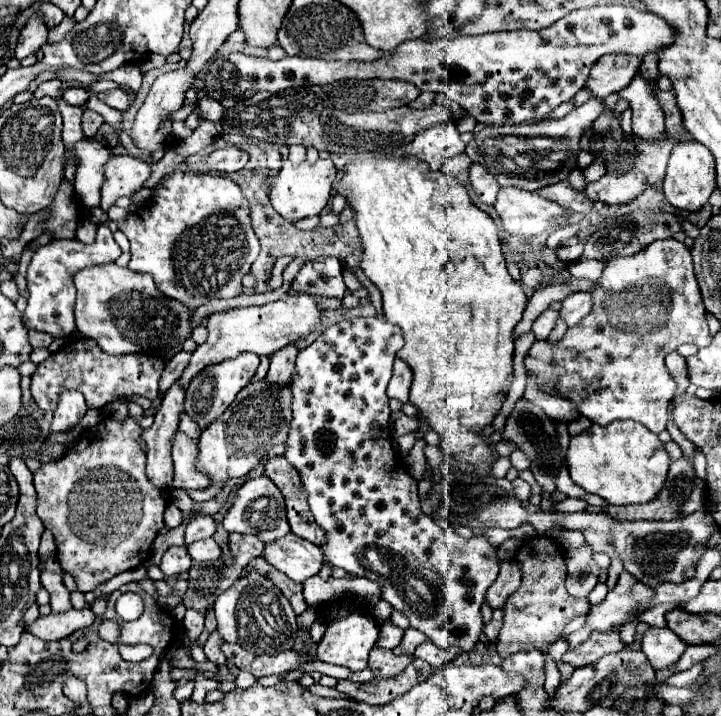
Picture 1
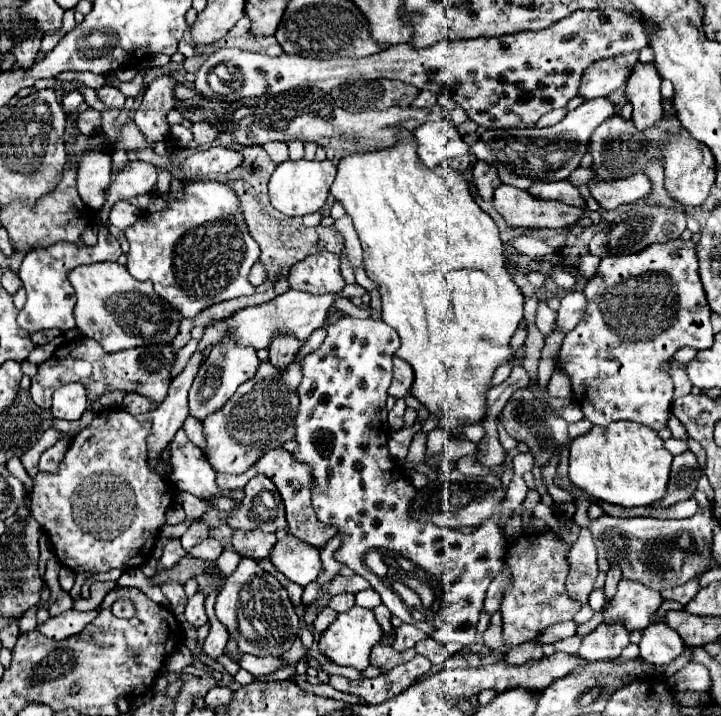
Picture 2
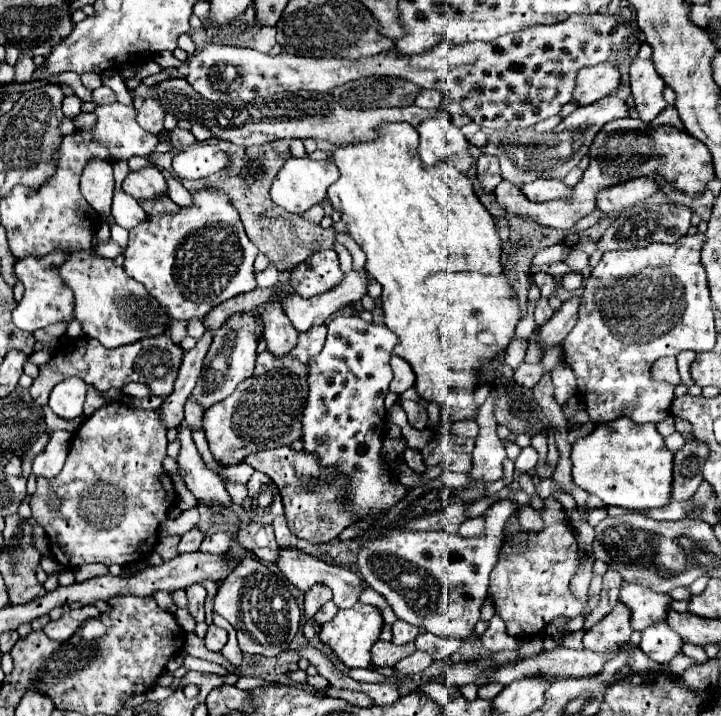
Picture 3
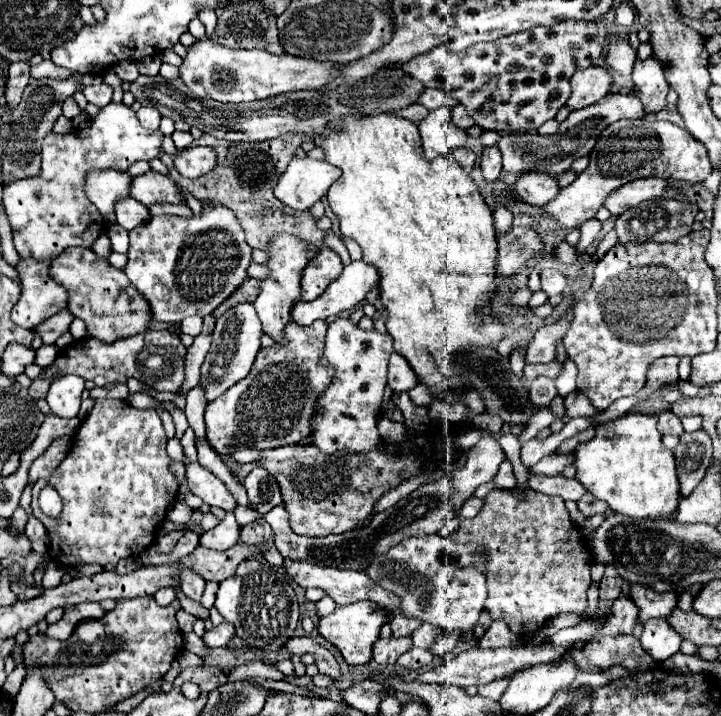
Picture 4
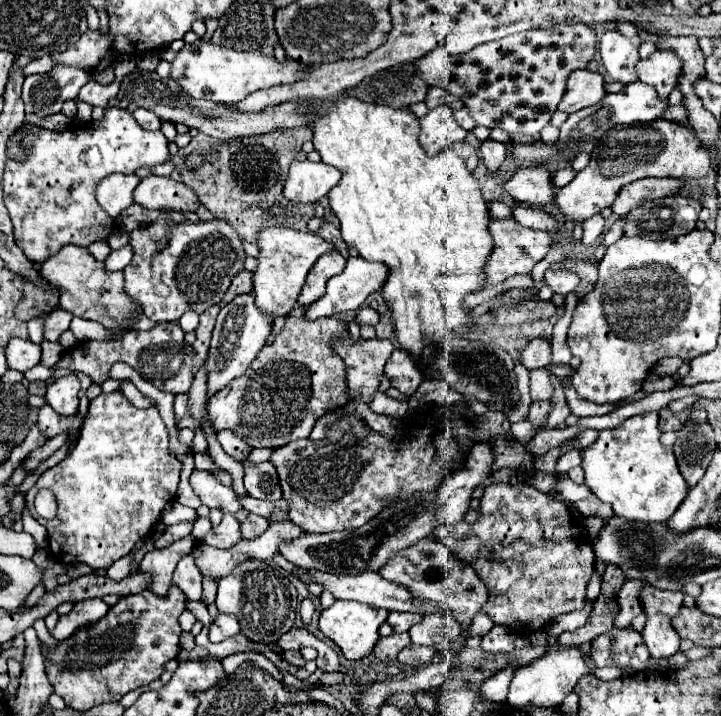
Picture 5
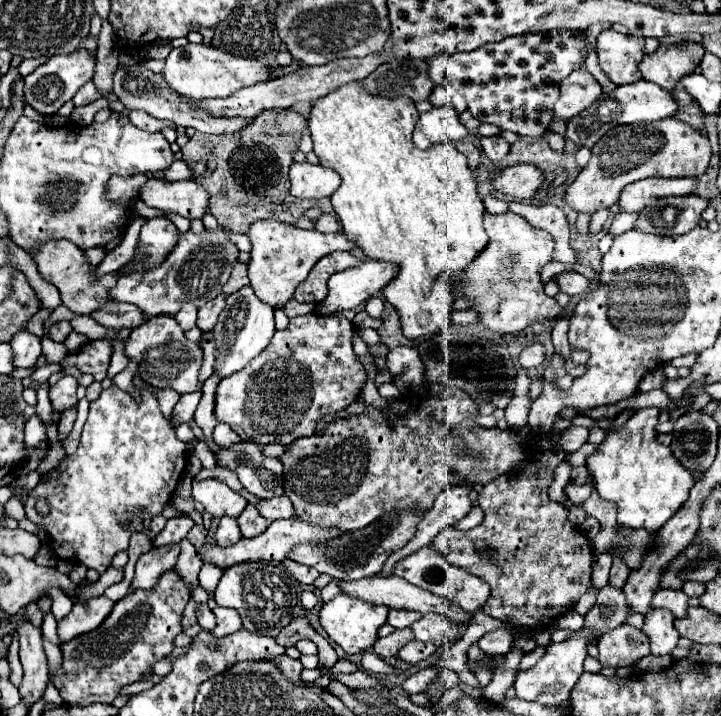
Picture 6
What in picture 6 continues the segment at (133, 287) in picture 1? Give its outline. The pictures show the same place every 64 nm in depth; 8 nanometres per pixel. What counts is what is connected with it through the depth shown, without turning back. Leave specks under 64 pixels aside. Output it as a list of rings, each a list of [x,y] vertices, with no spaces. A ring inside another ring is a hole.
[[[56,240],[52,244],[46,242],[44,248],[40,248],[38,252],[32,252],[32,258],[34,258],[42,278],[52,282],[58,288],[62,306],[66,306],[68,310],[72,310],[76,314],[84,314],[84,316],[90,316],[92,312],[96,312],[110,300],[110,290],[116,286],[116,280],[120,276],[118,272],[114,272],[114,274],[104,274],[102,278],[96,278],[94,276],[96,268],[90,266],[86,252],[76,248],[76,244],[72,244],[68,240]]]

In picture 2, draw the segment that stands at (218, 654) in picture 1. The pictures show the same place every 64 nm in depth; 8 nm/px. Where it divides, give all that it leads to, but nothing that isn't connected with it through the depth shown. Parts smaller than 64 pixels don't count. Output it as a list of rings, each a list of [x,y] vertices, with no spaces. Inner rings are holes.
[[[211,592],[204,602],[208,621],[212,628],[210,628],[208,638],[204,640],[202,646],[204,646],[204,652],[206,652],[212,660],[216,660],[218,656],[222,656],[222,654],[224,654],[224,648],[226,648],[226,644],[228,644],[228,632],[226,632],[226,628],[222,628],[222,624],[216,620],[214,605],[217,595],[217,592]]]

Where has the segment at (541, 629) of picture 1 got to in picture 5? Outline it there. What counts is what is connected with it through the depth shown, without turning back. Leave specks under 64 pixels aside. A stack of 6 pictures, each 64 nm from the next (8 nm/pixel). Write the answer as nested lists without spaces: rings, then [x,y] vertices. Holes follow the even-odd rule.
[[[490,484],[486,486],[484,490],[484,496],[480,500],[480,518],[474,522],[474,534],[466,534],[462,538],[458,538],[454,532],[450,532],[448,538],[442,540],[444,544],[448,544],[448,548],[460,556],[460,560],[464,562],[470,562],[472,568],[476,568],[476,572],[480,574],[482,582],[488,586],[488,592],[490,592],[490,598],[488,602],[484,604],[482,612],[486,612],[496,624],[504,624],[508,628],[512,628],[514,632],[522,634],[522,632],[532,632],[532,630],[538,630],[542,628],[544,624],[548,624],[550,620],[554,620],[556,616],[564,614],[564,612],[572,612],[572,610],[580,610],[584,606],[584,600],[586,600],[586,586],[590,582],[590,576],[594,572],[594,552],[592,548],[586,544],[586,540],[582,538],[578,526],[574,524],[574,518],[570,518],[570,510],[564,502],[558,502],[554,500],[552,496],[544,494],[544,492],[538,492],[534,486],[530,484],[514,484],[514,486],[508,486],[508,484]]]

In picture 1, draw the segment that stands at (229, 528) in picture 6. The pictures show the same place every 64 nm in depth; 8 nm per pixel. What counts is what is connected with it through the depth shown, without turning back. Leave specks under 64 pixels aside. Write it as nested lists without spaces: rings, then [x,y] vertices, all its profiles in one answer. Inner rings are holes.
[[[214,538],[190,544],[190,546],[186,546],[186,550],[194,562],[212,562],[212,560],[218,560],[222,556],[222,550]]]

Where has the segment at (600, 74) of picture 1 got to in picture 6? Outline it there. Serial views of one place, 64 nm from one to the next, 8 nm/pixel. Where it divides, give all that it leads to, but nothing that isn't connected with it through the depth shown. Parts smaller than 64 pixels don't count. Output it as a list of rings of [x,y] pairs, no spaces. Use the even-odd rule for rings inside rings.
[[[576,70],[560,84],[560,98],[554,108],[554,116],[562,120],[570,120],[572,116],[586,110],[590,104],[594,104],[602,96],[602,86],[598,80],[586,72]]]

